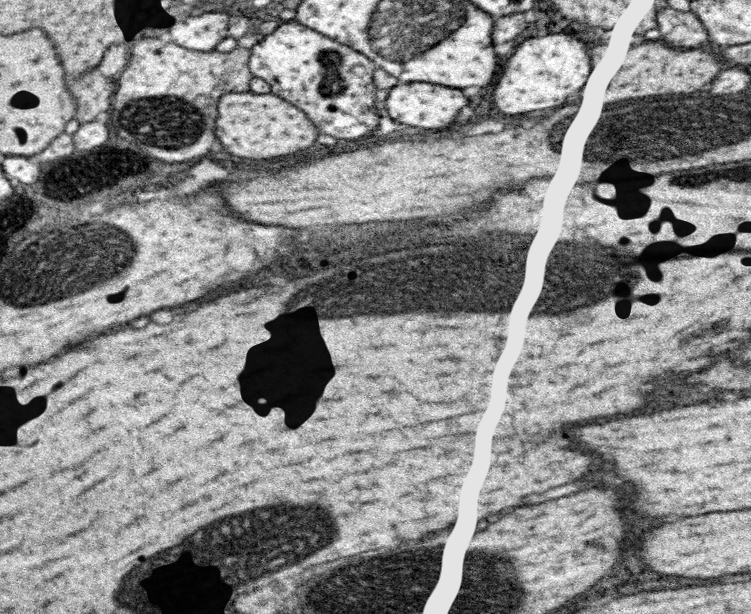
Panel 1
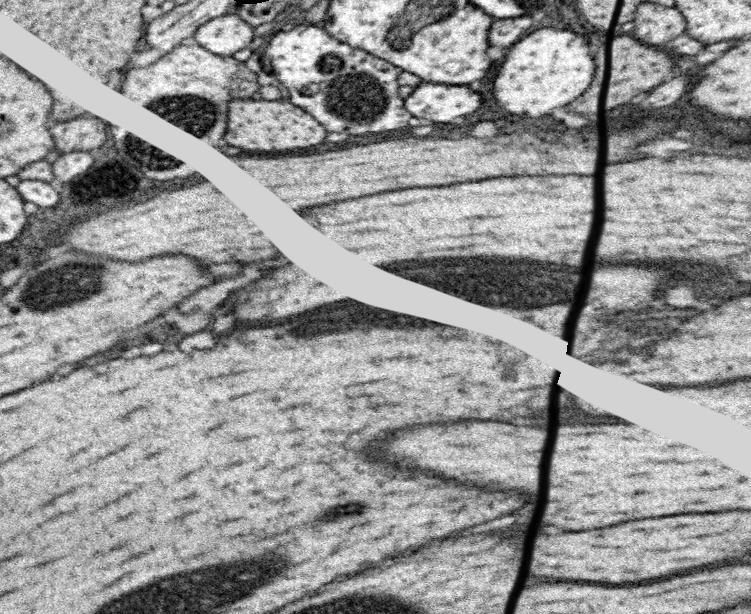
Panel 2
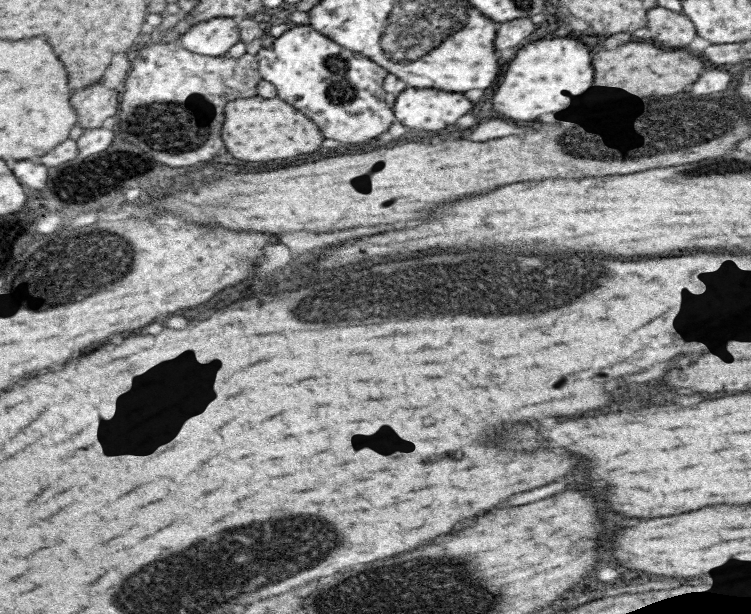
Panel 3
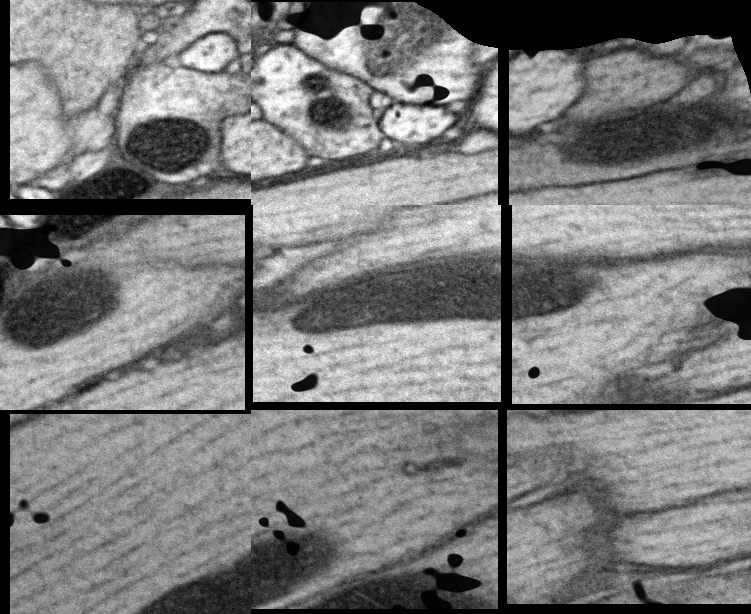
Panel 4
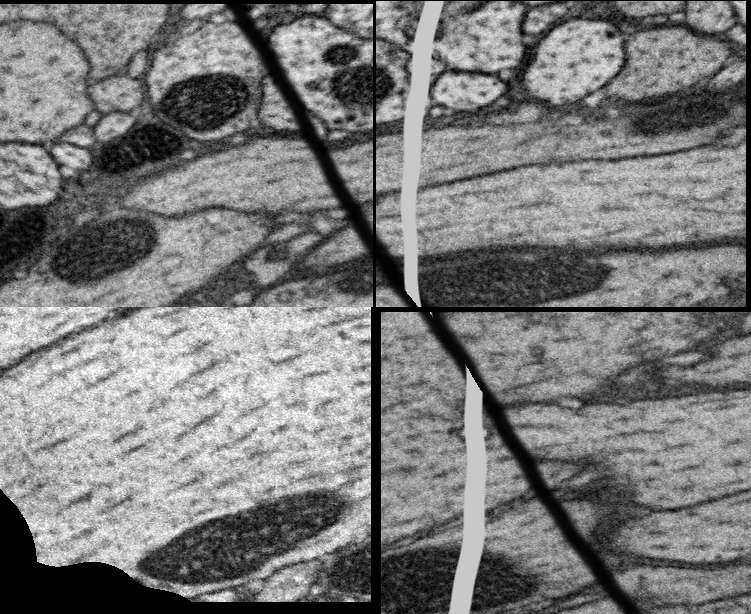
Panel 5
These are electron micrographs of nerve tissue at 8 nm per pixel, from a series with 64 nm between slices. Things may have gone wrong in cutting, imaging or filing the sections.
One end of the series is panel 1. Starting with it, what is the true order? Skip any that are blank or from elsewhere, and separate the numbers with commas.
1, 3, 4, 5, 2

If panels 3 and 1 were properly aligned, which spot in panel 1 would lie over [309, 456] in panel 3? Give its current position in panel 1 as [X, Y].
[294, 450]

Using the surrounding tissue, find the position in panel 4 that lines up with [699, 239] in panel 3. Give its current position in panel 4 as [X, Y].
[705, 233]

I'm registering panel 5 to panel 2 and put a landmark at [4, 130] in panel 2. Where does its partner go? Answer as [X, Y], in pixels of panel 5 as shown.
[36, 96]

